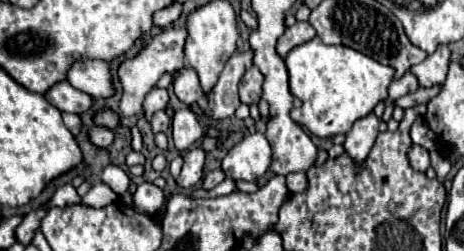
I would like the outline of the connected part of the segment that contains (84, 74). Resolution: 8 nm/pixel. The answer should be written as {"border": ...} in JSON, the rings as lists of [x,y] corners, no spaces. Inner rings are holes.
{"border":[[[99,59],[79,61],[69,69],[67,81],[75,89],[91,95],[93,99],[107,99],[115,95],[113,77],[107,61],[99,61]]]}

